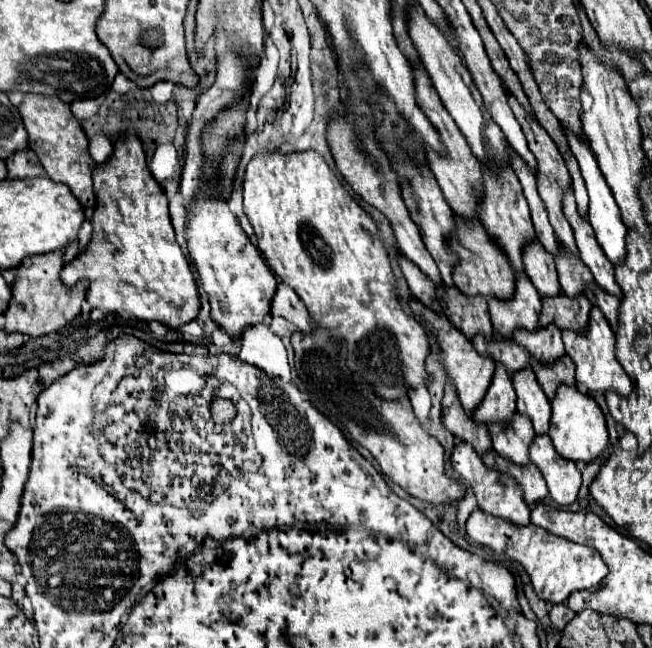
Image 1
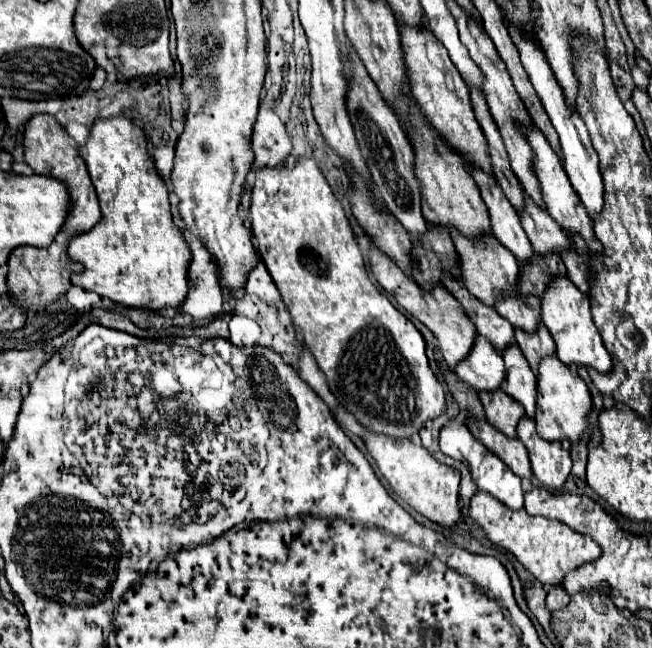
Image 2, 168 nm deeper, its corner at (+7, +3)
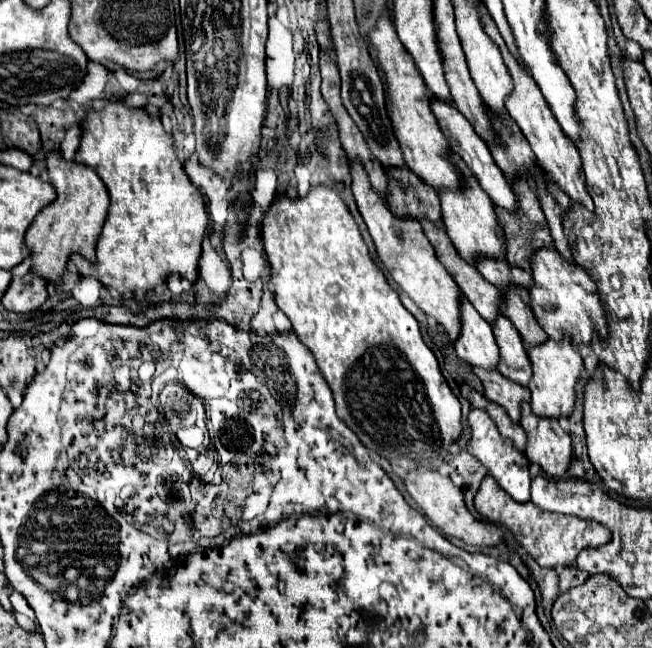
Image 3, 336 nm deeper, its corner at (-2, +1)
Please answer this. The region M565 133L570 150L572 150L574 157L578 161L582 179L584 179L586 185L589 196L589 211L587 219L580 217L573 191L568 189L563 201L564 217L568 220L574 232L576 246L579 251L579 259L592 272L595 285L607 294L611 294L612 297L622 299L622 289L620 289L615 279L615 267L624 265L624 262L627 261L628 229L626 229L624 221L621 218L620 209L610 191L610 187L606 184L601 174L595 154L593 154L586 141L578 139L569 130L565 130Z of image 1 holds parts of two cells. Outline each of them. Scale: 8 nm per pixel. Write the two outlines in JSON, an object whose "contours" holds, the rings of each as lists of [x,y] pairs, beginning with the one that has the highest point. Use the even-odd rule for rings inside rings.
{"contours":[[[[565,130],[566,138],[570,150],[576,160],[578,161],[582,179],[584,179],[587,193],[589,196],[589,211],[588,211],[588,222],[594,229],[594,234],[597,238],[598,244],[601,246],[601,250],[604,250],[605,257],[608,257],[608,261],[615,267],[618,265],[624,265],[627,261],[627,234],[628,229],[621,218],[620,209],[616,204],[615,198],[610,191],[610,187],[606,184],[603,175],[601,174],[600,168],[598,167],[598,161],[595,158],[592,150],[587,145],[586,141],[578,139],[577,136],[572,135],[572,132]]],[[[568,189],[564,196],[563,210],[564,217],[574,232],[579,259],[592,272],[595,285],[612,297],[622,299],[622,289],[615,279],[615,266],[608,261],[608,257],[605,257],[604,250],[601,250],[590,222],[580,217],[571,189]]]]}

